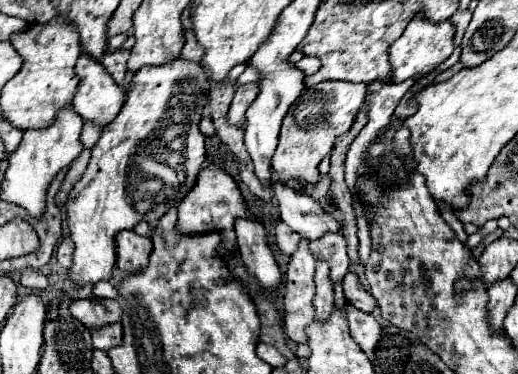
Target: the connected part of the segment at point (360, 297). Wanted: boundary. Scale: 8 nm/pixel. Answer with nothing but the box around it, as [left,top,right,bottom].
[342,272,376,314]

